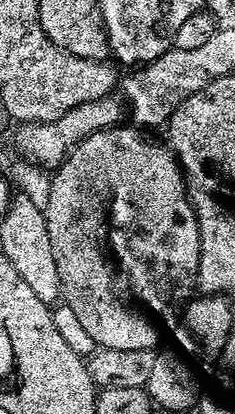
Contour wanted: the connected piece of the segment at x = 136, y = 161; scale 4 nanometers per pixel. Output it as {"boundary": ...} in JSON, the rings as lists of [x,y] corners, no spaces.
{"boundary":[[[123,123],[110,129],[99,129],[93,135],[79,142],[68,153],[62,163],[54,170],[49,191],[49,203],[43,210],[49,231],[49,243],[53,247],[53,259],[57,259],[57,275],[62,300],[77,314],[77,319],[84,325],[85,331],[93,335],[96,346],[105,349],[120,349],[121,351],[137,351],[138,349],[155,349],[158,341],[165,337],[163,325],[171,327],[176,324],[181,310],[192,300],[197,289],[199,275],[199,256],[201,255],[201,239],[199,224],[195,218],[195,209],[187,198],[187,184],[183,181],[183,170],[179,161],[166,144],[158,145],[146,137],[144,130]]]}

